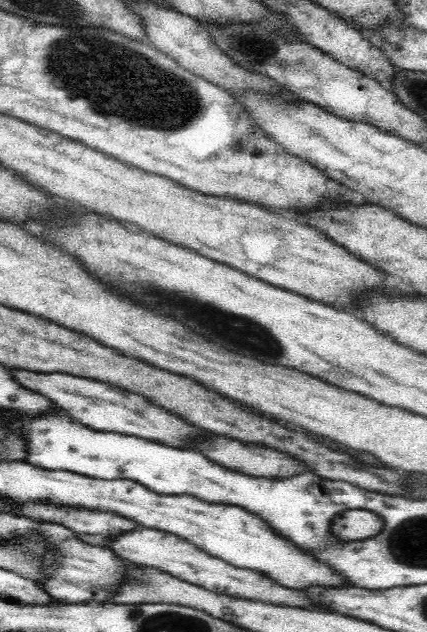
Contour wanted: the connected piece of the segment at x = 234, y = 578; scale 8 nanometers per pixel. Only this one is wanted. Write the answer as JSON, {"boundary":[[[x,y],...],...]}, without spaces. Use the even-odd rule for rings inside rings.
{"boundary":[[[143,528],[140,531],[125,533],[112,540],[110,549],[128,564],[157,569],[157,571],[165,572],[171,577],[201,587],[205,591],[227,595],[233,599],[253,600],[273,606],[281,605],[303,610],[335,613],[334,610],[328,610],[324,604],[314,604],[306,591],[285,588],[260,572],[237,568],[224,560],[209,556],[194,544],[169,532]]]}

